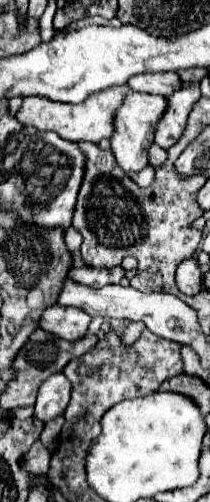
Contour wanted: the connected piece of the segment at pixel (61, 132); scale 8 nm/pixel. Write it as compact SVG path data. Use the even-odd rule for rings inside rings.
M128 84L124 86L116 86L110 90L102 90L98 94L90 94L90 98L86 98L86 102L80 104L62 104L62 102L50 102L46 98L24 98L20 110L16 112L16 118L20 124L24 126L34 126L36 130L50 130L56 132L60 138L70 140L70 142L80 142L80 140L88 140L88 142L100 142L102 138L110 138L114 132L114 110L122 104L124 94L128 92Z

